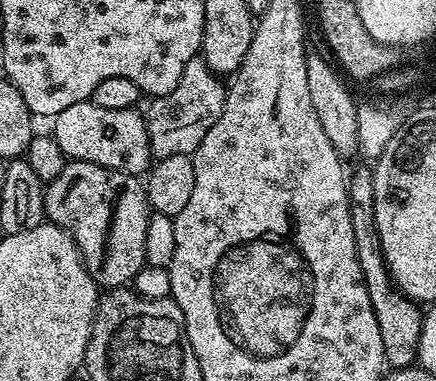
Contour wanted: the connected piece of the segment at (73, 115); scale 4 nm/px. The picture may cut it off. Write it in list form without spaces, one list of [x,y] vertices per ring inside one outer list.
[[[93,101],[71,104],[51,119],[51,137],[57,141],[66,159],[106,166],[124,174],[141,176],[154,161],[149,147],[144,113],[137,108],[99,108]]]

